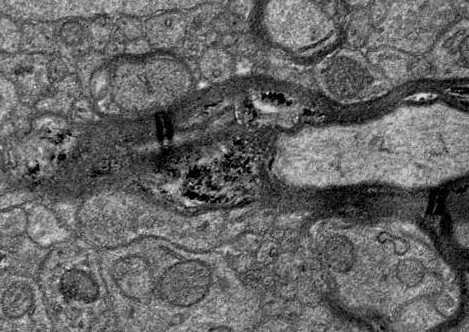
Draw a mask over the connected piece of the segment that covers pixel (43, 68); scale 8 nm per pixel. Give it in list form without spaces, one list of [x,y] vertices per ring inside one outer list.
[[[24,52],[21,69],[16,74],[20,102],[33,107],[48,91],[52,83],[49,75],[51,57],[44,53]]]

